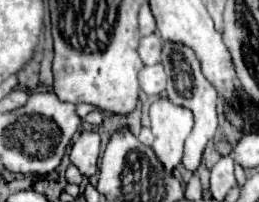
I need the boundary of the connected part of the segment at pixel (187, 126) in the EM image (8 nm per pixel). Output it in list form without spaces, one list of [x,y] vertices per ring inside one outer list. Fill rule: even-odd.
[[[161,97],[151,105],[151,131],[155,135],[153,151],[165,169],[173,171],[183,157],[183,143],[193,129],[193,113]]]

